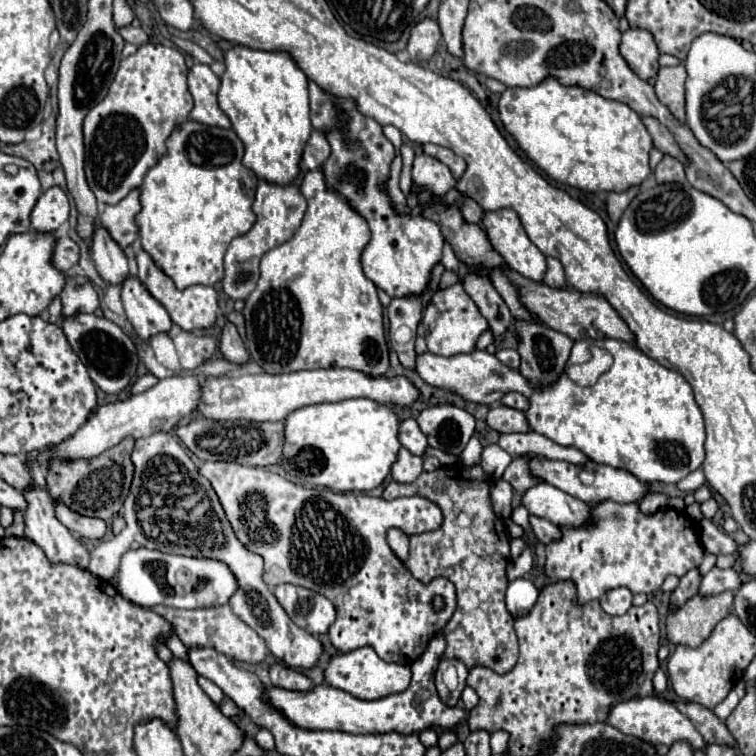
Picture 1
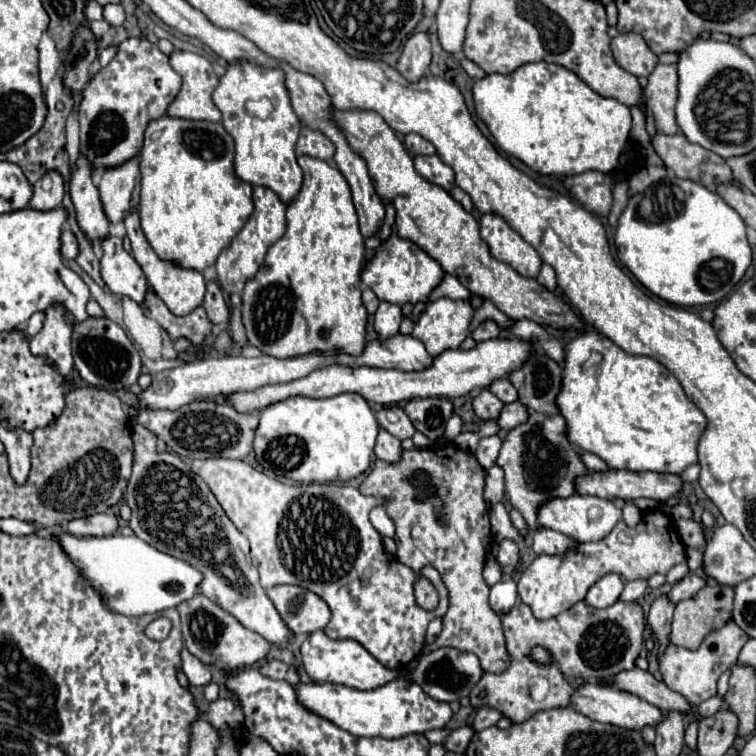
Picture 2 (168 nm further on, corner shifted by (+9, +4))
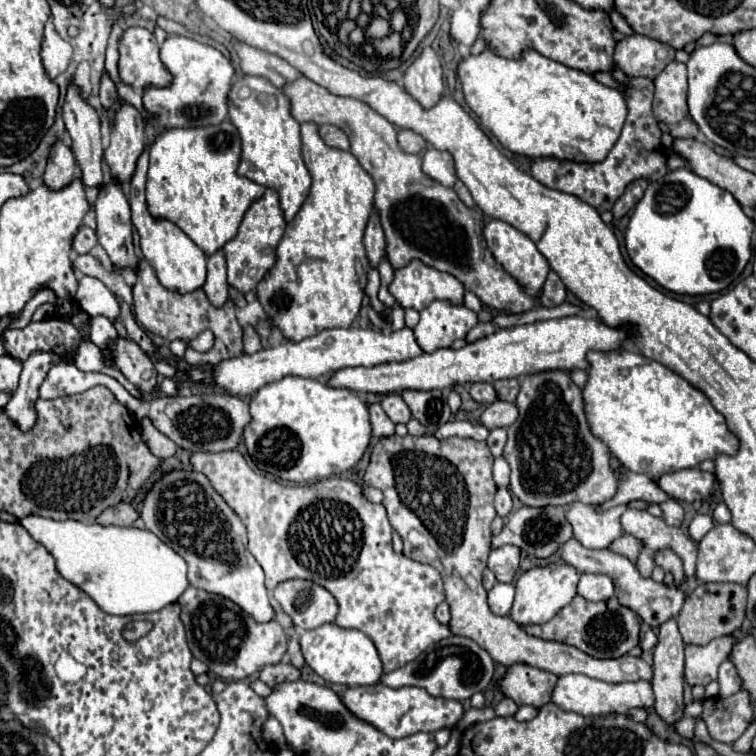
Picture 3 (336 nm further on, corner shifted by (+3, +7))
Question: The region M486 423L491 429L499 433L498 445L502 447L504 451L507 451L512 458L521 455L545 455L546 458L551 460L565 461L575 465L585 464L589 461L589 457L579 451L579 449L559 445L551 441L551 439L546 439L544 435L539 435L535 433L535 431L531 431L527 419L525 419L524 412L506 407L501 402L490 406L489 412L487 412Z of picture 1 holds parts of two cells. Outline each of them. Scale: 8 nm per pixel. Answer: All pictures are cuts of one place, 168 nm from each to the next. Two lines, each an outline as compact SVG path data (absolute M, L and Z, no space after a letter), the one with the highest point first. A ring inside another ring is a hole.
M501 402L490 406L486 423L491 429L500 433L527 433L530 427L524 412L506 407Z
M531 430L527 433L500 433L498 445L512 458L521 455L545 455L551 460L565 461L575 465L585 464L589 461L589 457L579 449L559 445Z

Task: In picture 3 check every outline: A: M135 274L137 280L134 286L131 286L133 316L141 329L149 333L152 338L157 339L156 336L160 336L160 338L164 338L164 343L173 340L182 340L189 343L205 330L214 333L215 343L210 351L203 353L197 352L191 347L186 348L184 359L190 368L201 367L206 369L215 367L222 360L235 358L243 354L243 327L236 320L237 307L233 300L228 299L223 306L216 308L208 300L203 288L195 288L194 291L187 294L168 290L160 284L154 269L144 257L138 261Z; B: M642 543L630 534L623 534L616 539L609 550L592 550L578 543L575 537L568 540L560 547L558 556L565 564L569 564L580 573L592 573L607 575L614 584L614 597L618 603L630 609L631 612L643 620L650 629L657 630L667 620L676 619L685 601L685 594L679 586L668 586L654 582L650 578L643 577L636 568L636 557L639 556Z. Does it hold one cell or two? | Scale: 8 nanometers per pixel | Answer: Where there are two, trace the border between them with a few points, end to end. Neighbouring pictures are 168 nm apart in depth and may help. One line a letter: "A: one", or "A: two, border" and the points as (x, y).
A: one
B: two, border (610, 549), (625, 555), (634, 563)

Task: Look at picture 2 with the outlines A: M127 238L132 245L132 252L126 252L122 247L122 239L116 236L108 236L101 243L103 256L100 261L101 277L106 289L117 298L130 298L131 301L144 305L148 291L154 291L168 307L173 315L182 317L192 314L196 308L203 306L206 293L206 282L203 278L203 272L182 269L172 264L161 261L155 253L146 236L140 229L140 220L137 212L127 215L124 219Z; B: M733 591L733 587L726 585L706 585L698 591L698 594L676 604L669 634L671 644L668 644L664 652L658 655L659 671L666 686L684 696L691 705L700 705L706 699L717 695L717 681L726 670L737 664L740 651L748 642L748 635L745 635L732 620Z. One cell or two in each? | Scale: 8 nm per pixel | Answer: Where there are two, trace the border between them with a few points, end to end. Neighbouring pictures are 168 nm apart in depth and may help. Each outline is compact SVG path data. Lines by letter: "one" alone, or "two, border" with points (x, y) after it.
A: two, border (131, 253), (142, 271), (150, 288)
B: two, border (731, 620), (710, 631), (694, 649), (671, 644)

